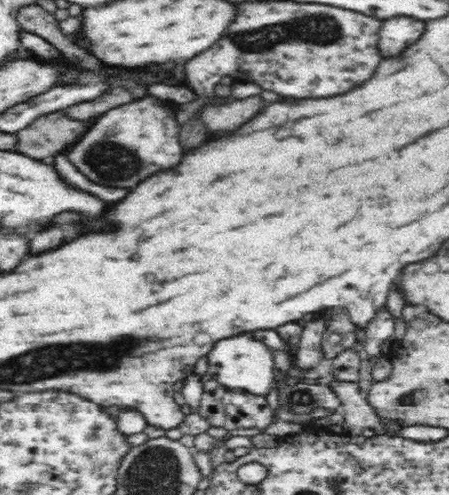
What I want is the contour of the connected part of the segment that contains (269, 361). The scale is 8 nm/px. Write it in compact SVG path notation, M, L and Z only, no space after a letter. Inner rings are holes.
M254 332L223 338L218 344L214 344L206 362L208 374L227 389L242 390L255 397L266 397L276 384L277 361L273 349Z

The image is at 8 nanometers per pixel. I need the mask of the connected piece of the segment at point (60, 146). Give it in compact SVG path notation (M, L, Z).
M60 111L36 118L16 134L16 150L32 160L42 160L62 152L68 144L76 143L87 131L82 120L72 120Z

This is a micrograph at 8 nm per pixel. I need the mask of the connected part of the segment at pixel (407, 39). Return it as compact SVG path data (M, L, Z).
M392 18L390 22L382 24L382 52L386 56L394 56L402 52L404 48L418 42L418 38L424 34L426 24L414 22L412 18Z

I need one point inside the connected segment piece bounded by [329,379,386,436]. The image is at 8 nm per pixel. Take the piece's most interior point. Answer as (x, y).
(358, 415)

